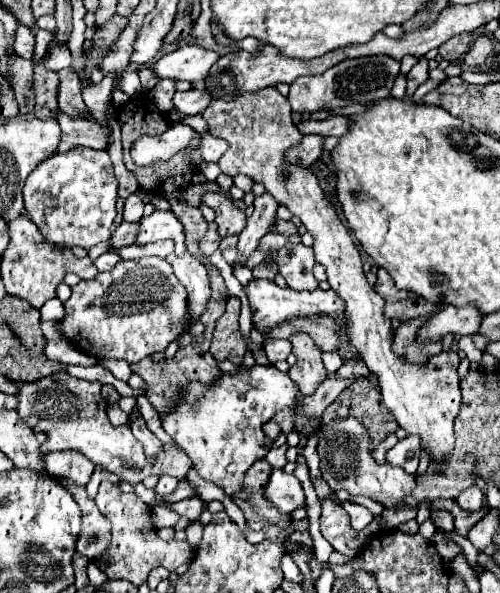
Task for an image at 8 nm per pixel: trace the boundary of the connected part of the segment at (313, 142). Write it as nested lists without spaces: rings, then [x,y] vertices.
[[[307,134],[303,136],[301,144],[287,150],[285,158],[287,162],[291,164],[303,164],[303,166],[311,166],[319,160],[321,152],[323,152],[323,140],[325,136],[319,136],[319,134]]]

